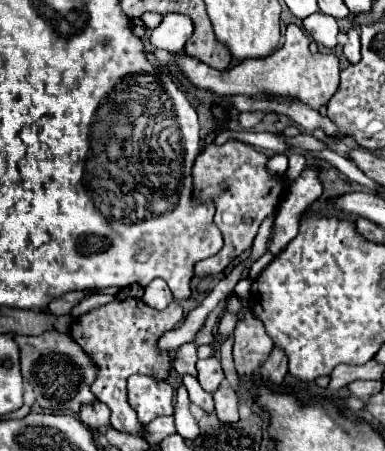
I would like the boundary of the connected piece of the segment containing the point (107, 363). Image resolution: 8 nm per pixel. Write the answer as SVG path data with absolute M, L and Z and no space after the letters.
M142 299L112 301L98 309L92 309L74 319L70 325L70 337L82 347L86 355L98 367L96 381L90 391L94 397L110 407L110 425L116 431L140 435L140 423L136 421L136 411L128 405L126 399L126 381L130 375L150 375L156 381L166 381L170 373L170 355L158 349L158 339L174 329L182 319L182 307L178 301L172 301L166 309L158 311L148 307Z

